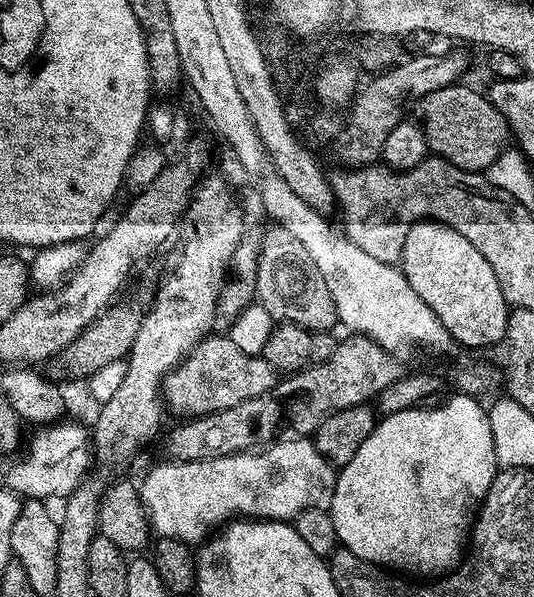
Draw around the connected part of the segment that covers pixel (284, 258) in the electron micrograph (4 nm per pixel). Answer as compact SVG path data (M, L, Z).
M271 224L271 227L264 232L263 239L258 239L257 245L259 247L259 267L257 268L257 276L255 277L257 298L261 305L270 312L272 318L279 322L292 322L312 332L330 331L332 329L331 325L336 325L337 322L335 316L335 301L333 300L333 296L329 296L329 288L325 288L325 280L321 280L321 272L317 272L317 264L313 264L313 256L309 256L309 251L305 248L305 244L301 244L301 240L297 240L297 236L293 236L293 232L289 232L284 226Z

